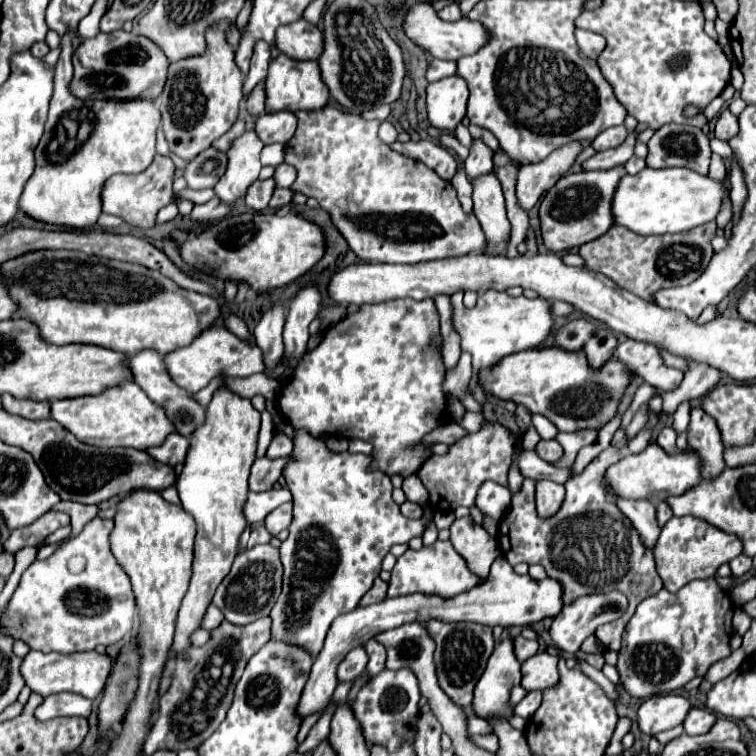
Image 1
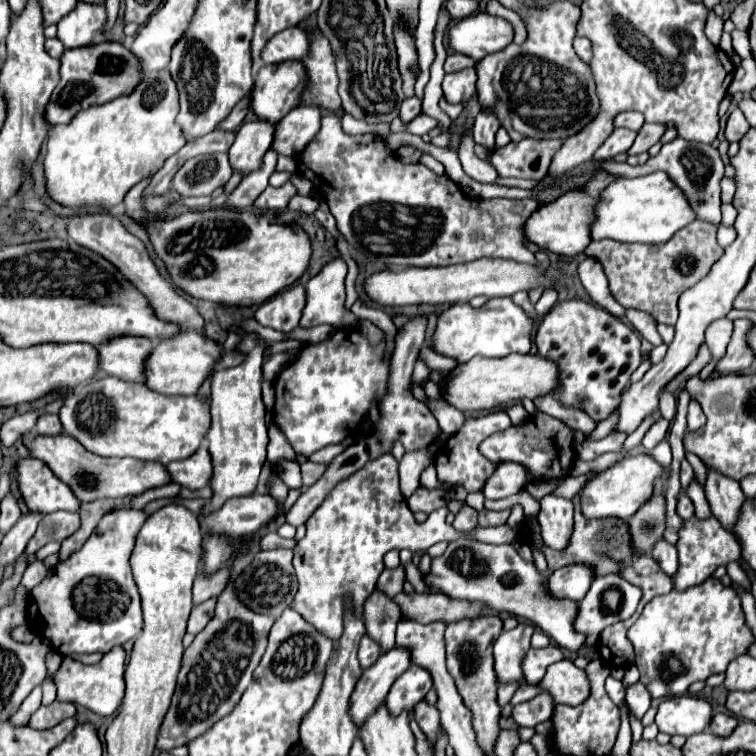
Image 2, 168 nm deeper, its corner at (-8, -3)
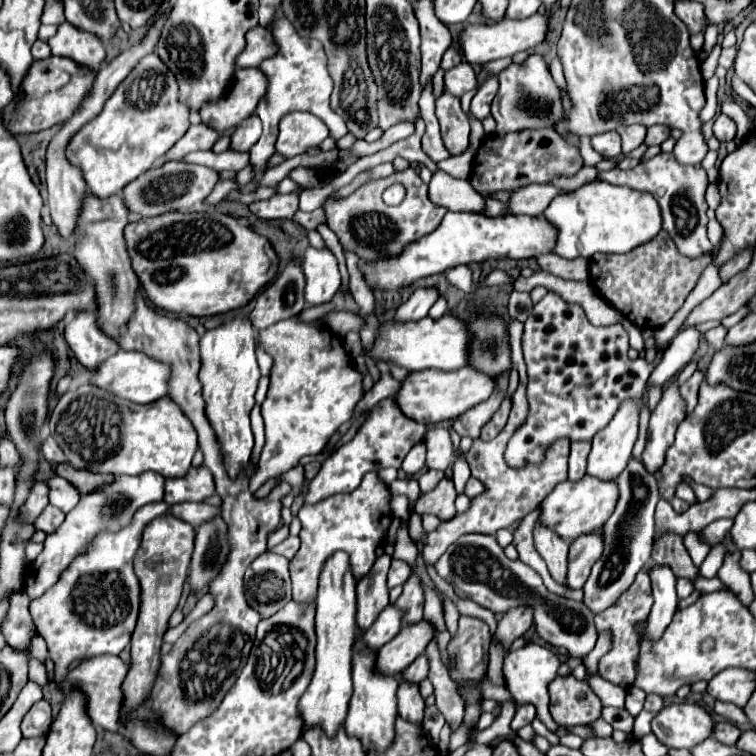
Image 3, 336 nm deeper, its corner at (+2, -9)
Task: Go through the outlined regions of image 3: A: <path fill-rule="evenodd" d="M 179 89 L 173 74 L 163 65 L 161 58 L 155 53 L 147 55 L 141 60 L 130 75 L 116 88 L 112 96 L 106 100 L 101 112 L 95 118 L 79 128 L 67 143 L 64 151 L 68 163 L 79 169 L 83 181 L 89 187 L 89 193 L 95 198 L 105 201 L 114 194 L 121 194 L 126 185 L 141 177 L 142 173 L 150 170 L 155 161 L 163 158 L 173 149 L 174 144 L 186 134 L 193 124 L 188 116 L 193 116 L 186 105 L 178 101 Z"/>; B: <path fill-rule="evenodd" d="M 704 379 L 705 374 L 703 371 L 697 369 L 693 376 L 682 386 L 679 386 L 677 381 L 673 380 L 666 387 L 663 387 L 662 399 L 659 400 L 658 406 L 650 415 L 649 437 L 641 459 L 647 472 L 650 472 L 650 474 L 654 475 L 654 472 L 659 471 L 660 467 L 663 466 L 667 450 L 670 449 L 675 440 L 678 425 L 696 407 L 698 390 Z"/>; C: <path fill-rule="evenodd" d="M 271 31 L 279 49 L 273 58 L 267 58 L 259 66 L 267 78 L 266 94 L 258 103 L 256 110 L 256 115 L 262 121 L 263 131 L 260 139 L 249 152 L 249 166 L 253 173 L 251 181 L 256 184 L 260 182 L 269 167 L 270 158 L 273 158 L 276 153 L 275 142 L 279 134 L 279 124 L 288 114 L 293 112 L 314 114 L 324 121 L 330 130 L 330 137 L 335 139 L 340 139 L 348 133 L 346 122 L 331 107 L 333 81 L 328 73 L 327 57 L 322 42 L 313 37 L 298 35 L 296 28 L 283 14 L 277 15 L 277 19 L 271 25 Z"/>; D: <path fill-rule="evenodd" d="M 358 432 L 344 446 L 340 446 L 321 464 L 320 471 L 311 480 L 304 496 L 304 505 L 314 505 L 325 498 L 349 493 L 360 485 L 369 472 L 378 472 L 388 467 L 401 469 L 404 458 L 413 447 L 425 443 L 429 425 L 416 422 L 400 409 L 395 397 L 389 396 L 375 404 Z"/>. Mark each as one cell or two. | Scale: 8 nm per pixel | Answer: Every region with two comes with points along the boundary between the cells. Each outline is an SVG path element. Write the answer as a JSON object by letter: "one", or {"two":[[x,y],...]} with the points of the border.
{"A":"one","B":{"two":[[679,386],[678,392],[684,403],[686,414]]},"C":"one","D":"one"}

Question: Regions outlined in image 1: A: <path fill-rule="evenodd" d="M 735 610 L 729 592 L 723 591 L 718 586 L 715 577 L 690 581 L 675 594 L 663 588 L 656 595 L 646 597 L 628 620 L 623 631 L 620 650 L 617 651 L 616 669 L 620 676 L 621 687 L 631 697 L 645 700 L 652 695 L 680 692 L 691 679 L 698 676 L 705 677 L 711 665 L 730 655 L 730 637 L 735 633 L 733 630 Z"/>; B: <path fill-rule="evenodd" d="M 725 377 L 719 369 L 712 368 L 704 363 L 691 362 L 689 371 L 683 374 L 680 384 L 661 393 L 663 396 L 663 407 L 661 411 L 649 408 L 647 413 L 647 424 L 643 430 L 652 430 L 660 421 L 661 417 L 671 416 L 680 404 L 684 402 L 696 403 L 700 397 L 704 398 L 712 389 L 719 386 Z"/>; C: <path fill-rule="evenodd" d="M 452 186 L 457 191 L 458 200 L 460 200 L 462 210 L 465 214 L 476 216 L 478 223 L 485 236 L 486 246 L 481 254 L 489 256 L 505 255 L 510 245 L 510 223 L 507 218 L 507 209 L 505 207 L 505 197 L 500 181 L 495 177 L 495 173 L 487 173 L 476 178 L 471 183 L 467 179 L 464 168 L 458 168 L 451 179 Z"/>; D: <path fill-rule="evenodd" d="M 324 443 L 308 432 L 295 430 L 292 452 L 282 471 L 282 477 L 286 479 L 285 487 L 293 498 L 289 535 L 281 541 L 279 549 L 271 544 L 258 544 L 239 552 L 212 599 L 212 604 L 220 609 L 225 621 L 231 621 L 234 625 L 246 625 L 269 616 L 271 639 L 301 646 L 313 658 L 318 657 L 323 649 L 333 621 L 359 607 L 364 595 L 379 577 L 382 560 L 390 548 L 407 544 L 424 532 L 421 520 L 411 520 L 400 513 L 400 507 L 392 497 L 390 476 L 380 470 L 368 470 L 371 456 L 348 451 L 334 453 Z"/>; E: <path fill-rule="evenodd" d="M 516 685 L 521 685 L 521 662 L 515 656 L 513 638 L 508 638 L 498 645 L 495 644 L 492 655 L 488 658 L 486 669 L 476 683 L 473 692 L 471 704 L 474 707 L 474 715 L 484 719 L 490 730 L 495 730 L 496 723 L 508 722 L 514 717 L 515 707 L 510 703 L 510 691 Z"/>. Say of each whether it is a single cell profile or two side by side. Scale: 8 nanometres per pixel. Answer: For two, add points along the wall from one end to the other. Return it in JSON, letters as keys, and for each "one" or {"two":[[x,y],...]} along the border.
{"A":"one","B":"one","C":{"two":[[472,183],[472,198],[473,213]]},"D":{"two":[[279,549],[279,561],[282,566],[282,584],[280,594],[269,611],[269,615]]},"E":"one"}

